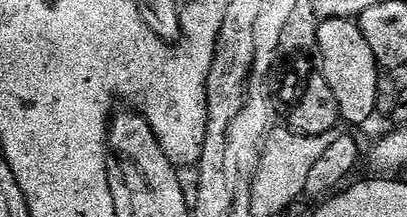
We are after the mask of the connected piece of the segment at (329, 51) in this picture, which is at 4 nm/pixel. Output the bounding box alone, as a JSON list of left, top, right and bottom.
[315,19,379,123]

